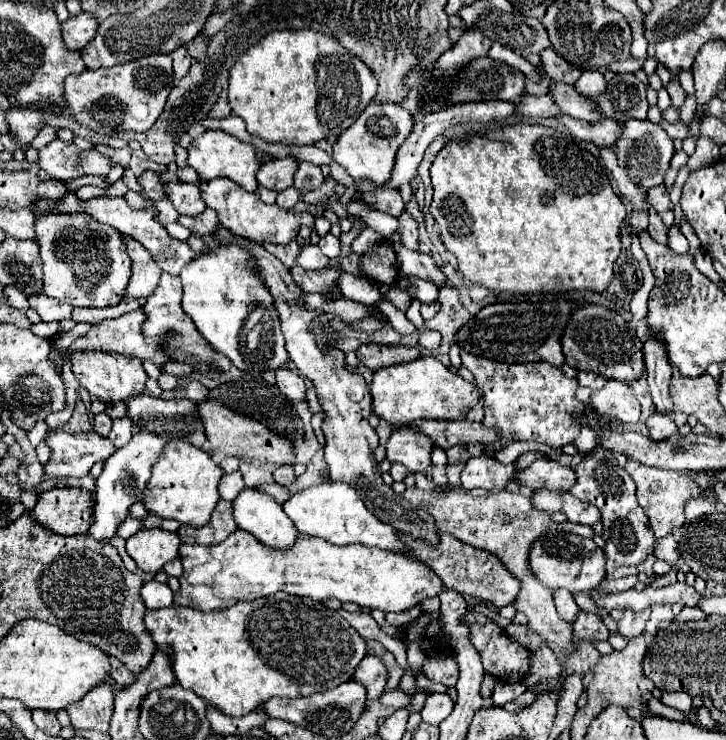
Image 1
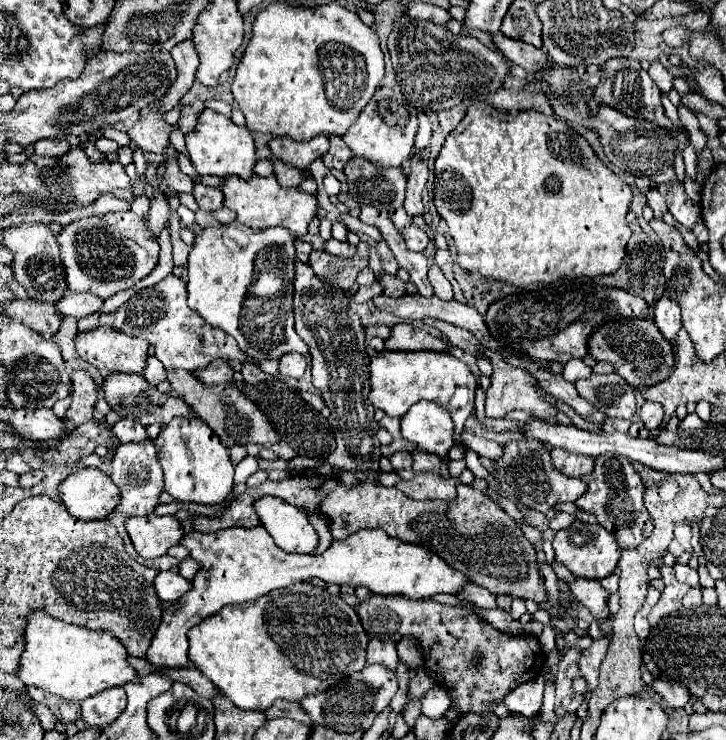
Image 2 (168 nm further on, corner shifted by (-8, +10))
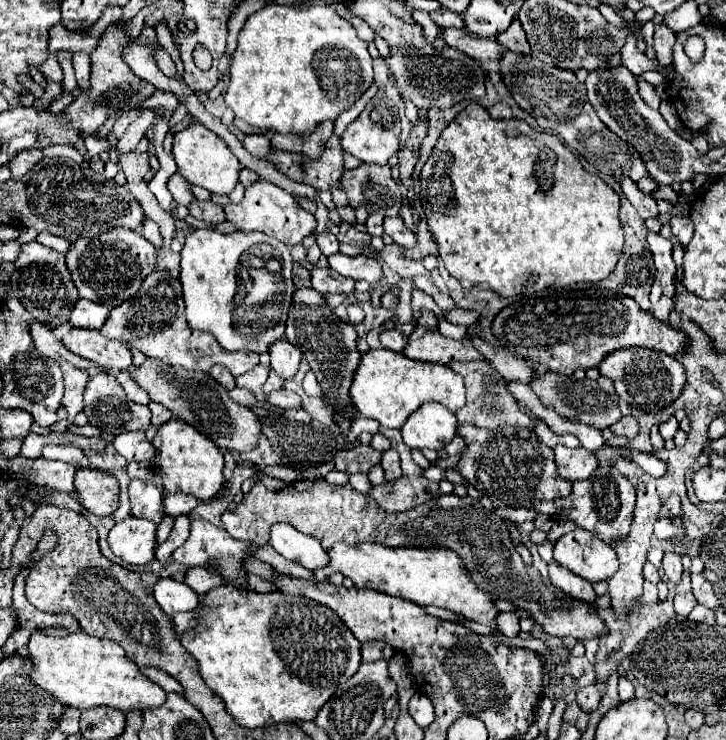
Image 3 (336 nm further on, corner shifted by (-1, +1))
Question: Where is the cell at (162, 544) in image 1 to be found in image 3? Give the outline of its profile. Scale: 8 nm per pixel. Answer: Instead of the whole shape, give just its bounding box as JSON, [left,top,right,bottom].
[107,517,157,565]

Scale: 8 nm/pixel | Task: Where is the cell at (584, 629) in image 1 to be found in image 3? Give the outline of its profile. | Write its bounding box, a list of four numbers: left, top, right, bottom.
[549,561,595,601]

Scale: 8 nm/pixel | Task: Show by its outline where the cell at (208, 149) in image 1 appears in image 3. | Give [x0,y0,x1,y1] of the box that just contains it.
[173,123,241,195]

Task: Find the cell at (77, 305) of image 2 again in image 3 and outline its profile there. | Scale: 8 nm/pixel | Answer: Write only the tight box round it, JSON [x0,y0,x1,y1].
[71,299,111,329]

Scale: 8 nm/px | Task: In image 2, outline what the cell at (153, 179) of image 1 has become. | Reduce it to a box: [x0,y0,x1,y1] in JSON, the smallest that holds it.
[162,156,194,192]

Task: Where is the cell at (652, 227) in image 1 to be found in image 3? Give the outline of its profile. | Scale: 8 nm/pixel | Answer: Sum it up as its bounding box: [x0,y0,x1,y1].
[621,177,659,219]

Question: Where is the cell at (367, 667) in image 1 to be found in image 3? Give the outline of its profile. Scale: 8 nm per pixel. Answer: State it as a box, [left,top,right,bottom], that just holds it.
[361,641,395,663]

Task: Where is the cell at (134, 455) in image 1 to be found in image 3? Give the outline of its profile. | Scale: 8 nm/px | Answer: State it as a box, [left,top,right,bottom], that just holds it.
[129,479,163,525]

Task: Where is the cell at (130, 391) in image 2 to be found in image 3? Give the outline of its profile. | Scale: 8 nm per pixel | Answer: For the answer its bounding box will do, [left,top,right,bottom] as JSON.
[83,371,151,435]

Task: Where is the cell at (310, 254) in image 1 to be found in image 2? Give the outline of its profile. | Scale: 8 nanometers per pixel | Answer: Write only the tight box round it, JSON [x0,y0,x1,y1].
[324,238,356,258]

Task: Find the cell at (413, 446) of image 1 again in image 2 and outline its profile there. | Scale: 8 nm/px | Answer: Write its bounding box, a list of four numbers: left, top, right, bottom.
[400,402,452,460]

